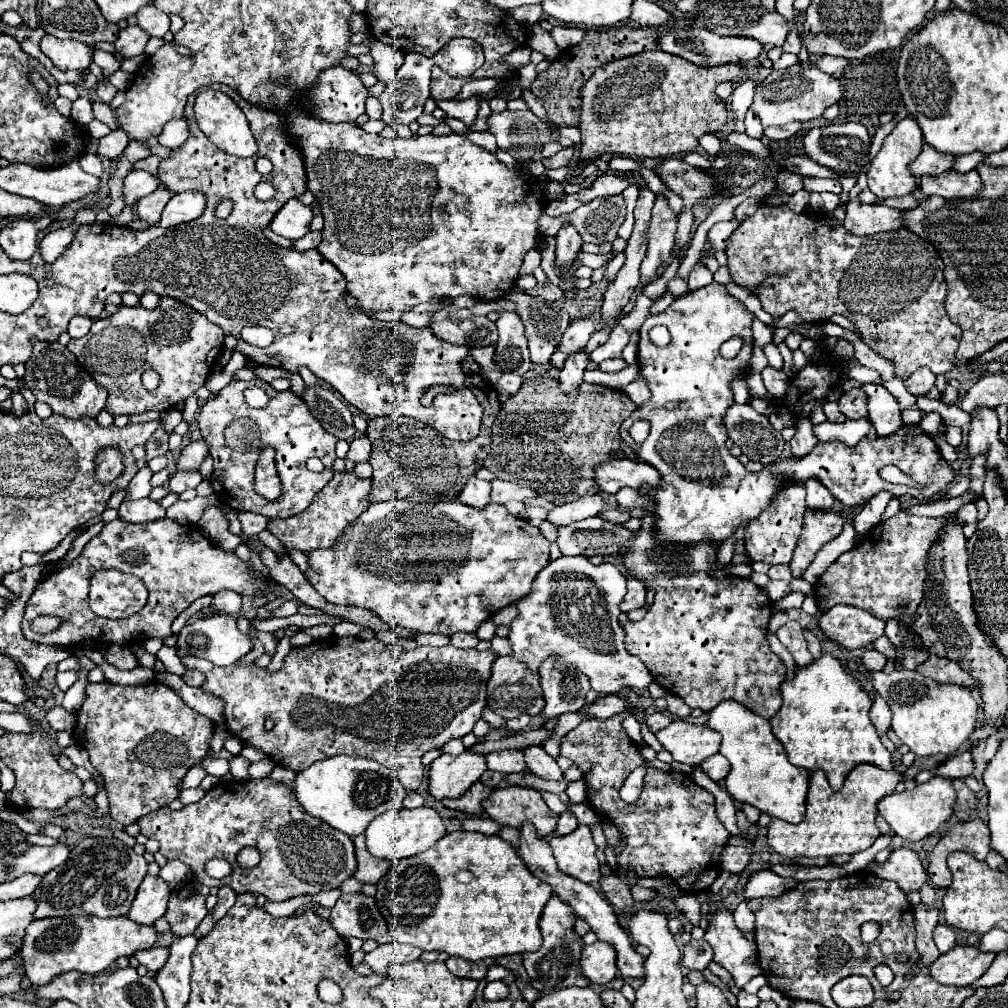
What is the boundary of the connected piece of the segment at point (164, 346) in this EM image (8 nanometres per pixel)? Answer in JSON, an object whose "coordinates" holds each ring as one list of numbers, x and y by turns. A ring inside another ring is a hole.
{"coordinates":[[167,298,167,300,159,300,159,306,155,310,145,310,143,306,137,306,137,308,121,306,117,314,95,320,87,336,71,338,67,348,69,352,77,356,79,364,87,370,87,374,97,384,107,388,109,396,107,396,105,410,113,416,121,416,121,414,141,414,149,410,155,410,155,412,169,410,177,402,197,392,205,384,205,378,211,374,219,352,223,352,223,340,225,340,225,332,219,326,199,316,199,312,195,312,193,308],[147,368,157,370,161,376,161,384,153,392,147,392,141,384,141,374]]}

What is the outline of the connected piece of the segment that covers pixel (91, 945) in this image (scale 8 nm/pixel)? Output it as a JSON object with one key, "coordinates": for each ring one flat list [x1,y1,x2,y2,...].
{"coordinates":[[96,916,52,917,35,920,29,924,23,948,19,954,25,962,27,978,33,986,47,984,53,976,69,970,83,974,99,974,121,956,133,956,137,950,151,948,157,942,155,926,133,922,129,916,99,918]]}

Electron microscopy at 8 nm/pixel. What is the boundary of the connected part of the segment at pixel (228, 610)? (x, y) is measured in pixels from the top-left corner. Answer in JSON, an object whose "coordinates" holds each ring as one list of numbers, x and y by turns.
{"coordinates":[[221,590,213,598,213,610,225,614,237,614,241,610,241,596,233,590]]}

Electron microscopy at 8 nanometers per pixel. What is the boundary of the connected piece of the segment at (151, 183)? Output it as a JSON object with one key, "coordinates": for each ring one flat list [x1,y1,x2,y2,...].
{"coordinates":[[131,170,125,176,123,182,123,200,128,206,133,206,137,200,141,200,143,196,151,194,157,190,157,178,145,170]]}

